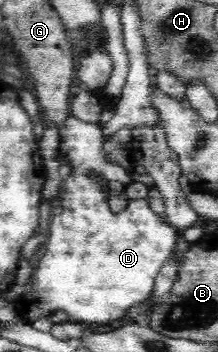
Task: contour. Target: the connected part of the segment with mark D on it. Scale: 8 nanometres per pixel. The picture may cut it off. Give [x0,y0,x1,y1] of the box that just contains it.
[19,115,180,323]

